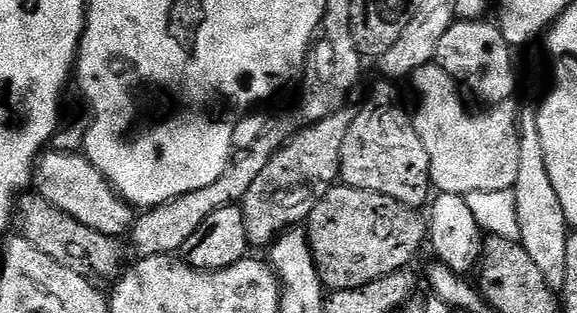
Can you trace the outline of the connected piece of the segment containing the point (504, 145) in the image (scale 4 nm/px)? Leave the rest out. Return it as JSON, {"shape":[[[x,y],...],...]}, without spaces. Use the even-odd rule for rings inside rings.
{"shape":[[[431,65],[418,68],[412,73],[410,85],[416,89],[416,110],[412,114],[412,123],[430,156],[430,176],[432,185],[439,193],[454,193],[467,196],[470,192],[498,192],[513,189],[518,180],[518,109],[515,101],[498,102],[484,108],[481,114],[471,118],[464,111],[464,102],[460,99],[461,87],[443,66]]]}

